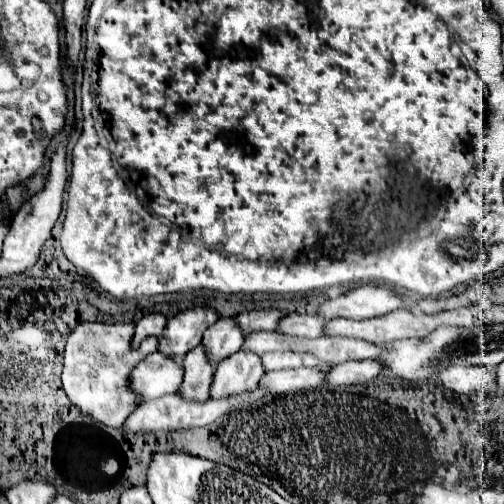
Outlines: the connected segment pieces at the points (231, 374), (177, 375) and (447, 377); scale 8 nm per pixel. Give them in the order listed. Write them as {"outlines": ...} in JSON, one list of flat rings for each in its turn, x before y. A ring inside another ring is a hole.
{"outlines":[[[242,348,218,364,210,396,228,398,228,394,242,394,254,390,262,374,264,374,264,366,260,356]],[[154,352,132,372,132,386,140,390,140,402,148,398,160,398,180,388,184,366,180,358]],[[450,366,448,370,438,372,442,384,460,394,472,394,482,386,494,382,494,374,484,366]]]}

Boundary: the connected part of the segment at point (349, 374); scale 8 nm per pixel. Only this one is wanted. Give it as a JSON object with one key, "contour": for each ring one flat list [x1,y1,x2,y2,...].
{"contour":[[352,360,332,366,328,374,328,384,364,384,376,378,384,370,380,360]]}

